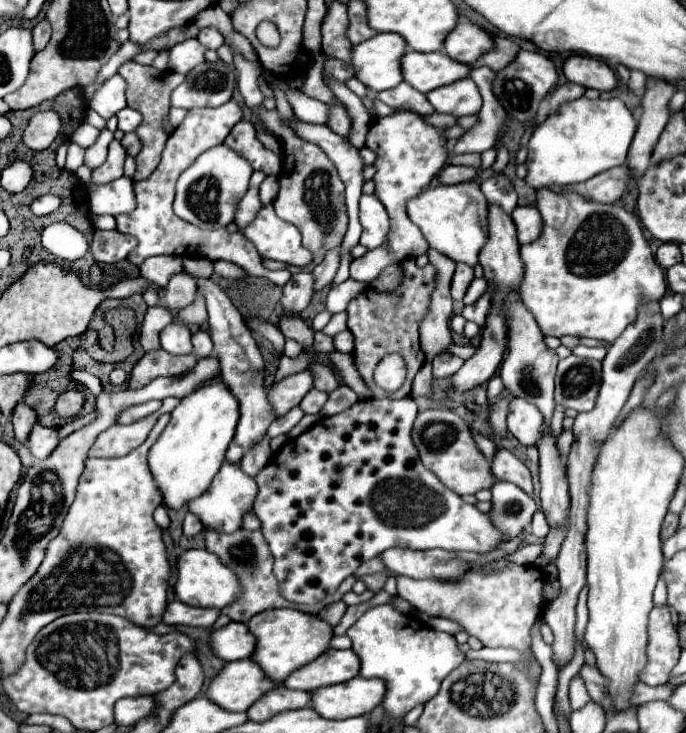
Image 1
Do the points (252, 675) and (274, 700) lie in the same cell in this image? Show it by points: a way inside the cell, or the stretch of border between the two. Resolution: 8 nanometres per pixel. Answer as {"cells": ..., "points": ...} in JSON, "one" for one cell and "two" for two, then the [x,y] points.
{"cells":"two","points":[[247,712],[251,708],[251,705],[255,704],[255,701],[258,701],[265,693],[268,693],[271,689],[274,689],[277,685]]}

